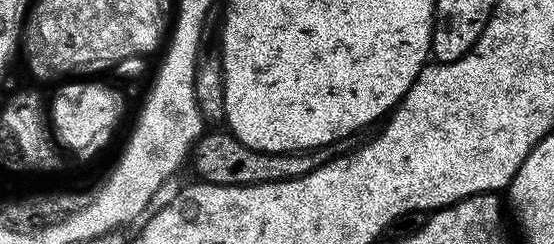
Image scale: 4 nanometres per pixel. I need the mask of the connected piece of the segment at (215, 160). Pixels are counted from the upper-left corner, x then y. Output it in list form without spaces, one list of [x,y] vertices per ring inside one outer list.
[[[205,132],[196,142],[194,157],[196,153],[196,173],[200,176],[197,178],[209,185],[238,187],[258,183],[282,183],[290,179],[298,179],[302,175],[310,175],[310,171],[322,167],[334,156],[334,149],[331,145],[323,145],[317,149],[304,149],[301,153],[267,153],[258,151],[254,147],[246,147],[246,143],[233,137],[231,132],[208,132]]]

